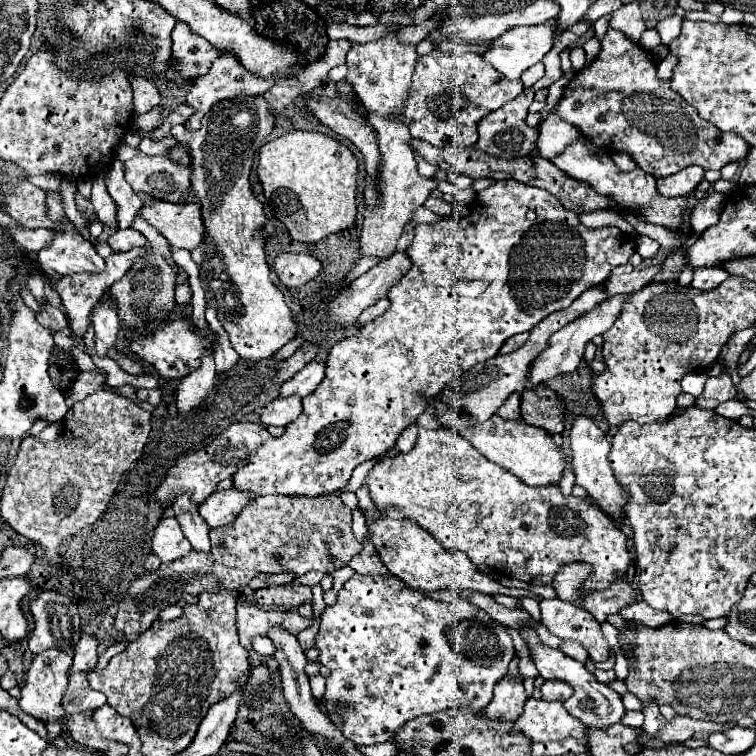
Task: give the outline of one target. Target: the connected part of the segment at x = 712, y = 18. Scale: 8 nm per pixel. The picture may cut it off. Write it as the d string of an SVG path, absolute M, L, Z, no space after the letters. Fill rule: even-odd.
M687 11L685 19L692 21L706 21L713 24L721 22L719 16L709 13L707 11Z

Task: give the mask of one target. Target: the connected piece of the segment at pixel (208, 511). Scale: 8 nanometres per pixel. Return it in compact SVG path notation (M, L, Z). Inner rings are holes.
M225 489L213 493L205 503L199 505L199 515L207 521L209 527L221 527L229 525L237 515L247 507L247 503L253 499L251 493L243 493L241 489Z

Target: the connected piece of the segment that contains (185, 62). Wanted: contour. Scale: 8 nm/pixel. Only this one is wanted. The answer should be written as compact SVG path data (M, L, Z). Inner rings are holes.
M177 21L171 39L173 39L175 69L187 79L205 75L211 63L221 55L221 51L211 47L211 43L207 43L203 37L189 31L189 27L181 21Z

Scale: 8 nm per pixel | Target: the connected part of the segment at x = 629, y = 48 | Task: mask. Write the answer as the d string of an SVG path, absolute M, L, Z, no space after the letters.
M609 29L605 33L601 41L601 53L593 61L593 65L577 71L575 77L569 81L563 97L555 107L555 115L577 127L581 135L599 149L607 153L617 153L617 151L629 153L643 171L655 177L673 175L689 165L701 165L703 169L721 169L727 163L743 161L751 149L743 137L727 135L719 131L715 125L703 121L695 111L695 107L687 105L687 101L671 89L669 81L657 79L651 53L635 45L621 31L615 29Z

